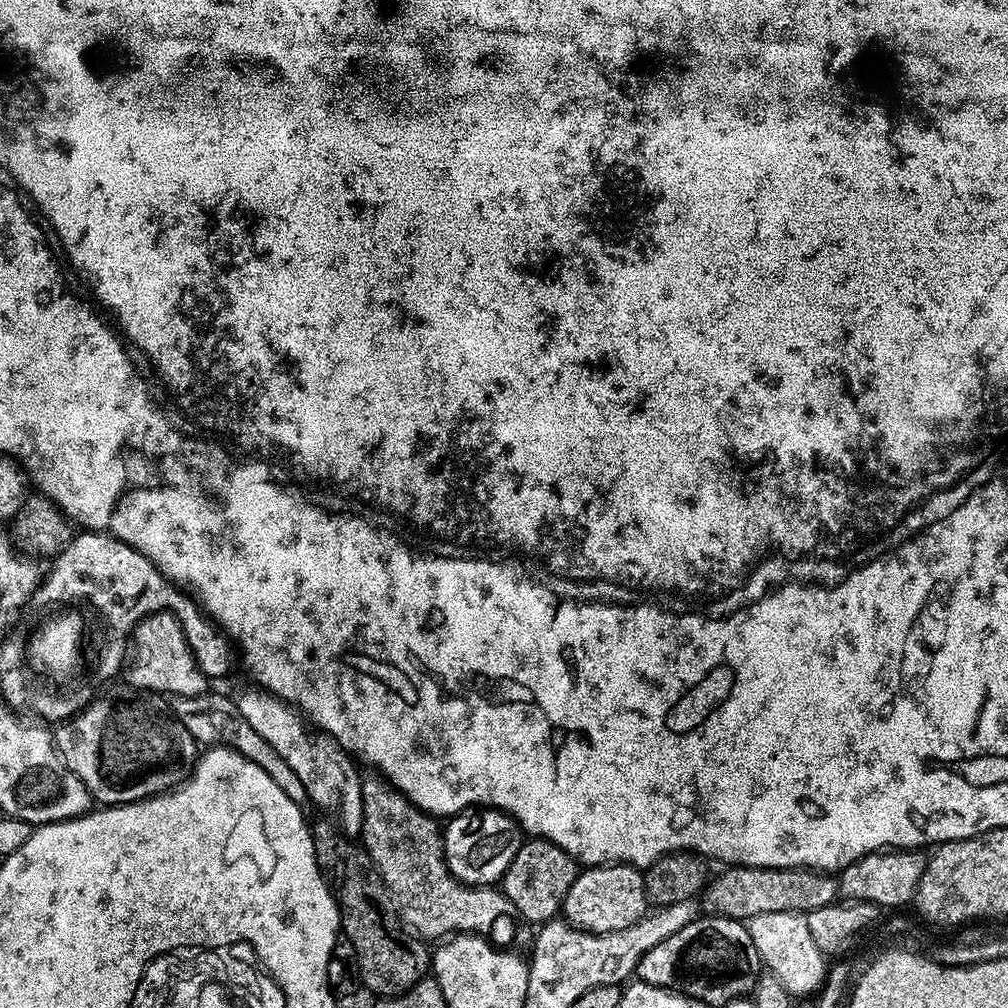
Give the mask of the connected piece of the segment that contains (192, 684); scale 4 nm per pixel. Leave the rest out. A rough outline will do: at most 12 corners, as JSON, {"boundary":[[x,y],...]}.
{"boundary":[[171,612],[134,631],[127,683],[141,692],[200,698],[198,668]]}

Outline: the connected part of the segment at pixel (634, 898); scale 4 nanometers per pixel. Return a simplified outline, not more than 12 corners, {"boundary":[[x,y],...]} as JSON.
{"boundary":[[627,862],[577,871],[562,912],[617,932],[649,908],[643,871]]}

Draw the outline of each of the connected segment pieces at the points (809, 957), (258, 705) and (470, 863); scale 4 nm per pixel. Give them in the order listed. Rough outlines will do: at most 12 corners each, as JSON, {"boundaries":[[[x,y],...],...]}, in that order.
{"boundaries":[[[803,912],[747,917],[767,971],[793,997],[824,983]],[[267,689],[234,700],[313,805],[364,826],[353,757]],[[501,808],[443,825],[444,861],[463,884],[499,885],[522,843]]]}

